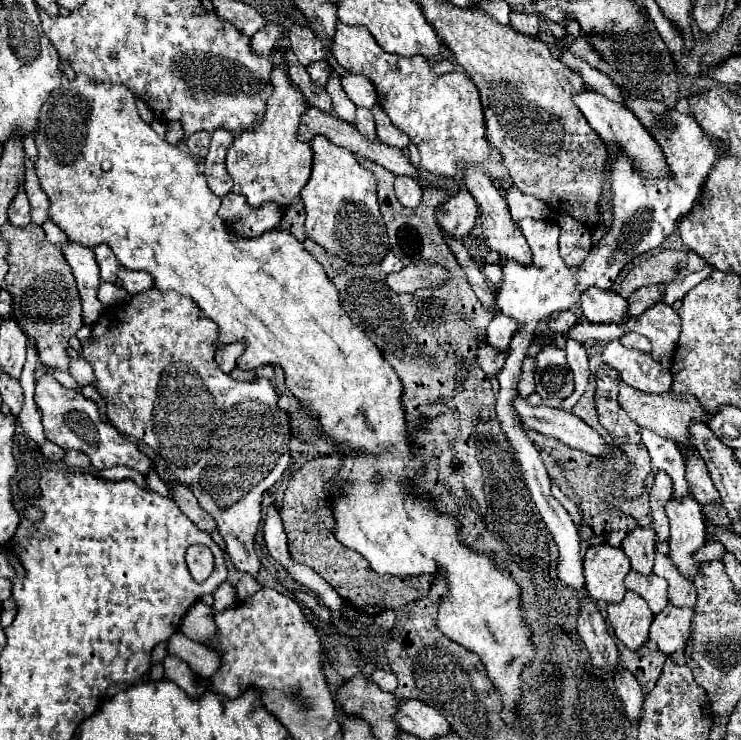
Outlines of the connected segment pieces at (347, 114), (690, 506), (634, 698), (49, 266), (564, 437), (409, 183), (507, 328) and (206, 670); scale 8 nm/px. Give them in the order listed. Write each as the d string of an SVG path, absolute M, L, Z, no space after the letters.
M332 68L332 76L328 78L328 84L324 88L330 94L330 100L332 100L332 106L334 106L334 114L340 120L346 120L346 122L354 124L354 120L356 120L356 104L352 104L352 100L348 100L344 88L340 86L340 78L342 78L342 74L338 74Z
M694 498L670 500L666 504L666 516L670 520L670 552L668 556L684 578L700 574L700 562L694 554L706 546L706 524L702 508Z
M624 668L614 674L614 684L616 684L616 694L622 702L622 708L634 724L640 722L642 716L642 706L644 706L644 692L638 684L638 680Z
M4 224L2 228L2 238L8 242L8 274L4 280L6 290L12 294L14 298L14 320L20 324L20 328L26 332L28 338L34 338L40 350L40 360L56 370L66 372L68 364L72 362L70 356L70 338L76 336L76 332L84 326L82 322L82 306L80 306L80 296L76 290L76 280L72 276L72 270L62 254L60 248L48 244L46 236L44 236L44 228L38 224L28 224L28 226L12 226L12 224Z
M524 398L514 400L514 410L520 414L522 424L544 436L552 436L576 450L584 450L594 456L612 456L614 450L604 442L604 438L592 430L584 420L572 412L564 412L548 406L528 406Z
M400 176L400 178L396 178L394 192L398 196L398 202L404 208L416 208L420 204L420 200L422 200L422 186L412 176Z
M498 312L486 330L486 342L492 344L492 348L504 352L508 348L514 332L516 332L516 322L512 318L504 316L502 312Z
M176 632L168 640L168 652L184 658L188 662L188 666L200 678L208 678L214 672L218 672L218 668L220 668L220 654L218 652L212 652L212 648L186 638L182 632Z

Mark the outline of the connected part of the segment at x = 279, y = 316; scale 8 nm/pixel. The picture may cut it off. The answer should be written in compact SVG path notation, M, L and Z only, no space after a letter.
M80 74L76 76L74 80L64 80L60 84L60 88L56 92L52 92L52 96L48 96L46 104L42 106L40 110L40 116L38 116L38 134L36 134L36 148L38 148L38 158L34 162L34 168L36 168L36 176L40 180L40 186L42 190L48 194L50 198L50 220L56 222L70 238L70 242L76 242L80 246L86 246L86 248L96 248L98 244L108 244L112 248L112 252L116 254L116 258L122 262L124 268L128 270L146 270L148 274L154 276L154 286L158 290L176 290L180 292L182 296L188 296L194 300L194 304L200 308L200 312L214 320L218 326L220 326L220 340L218 344L230 344L230 342L236 342L236 340L246 340L246 352L244 356L240 356L238 360L238 366L244 368L244 370L254 370L262 364L272 364L272 366L282 366L284 372L286 372L286 386L290 388L290 392L300 400L300 404L308 406L308 410L312 410L314 416L320 418L320 424L322 424L322 430L324 434L328 434L332 440L340 442L340 444L348 444L350 448L348 450L342 450L342 454L346 456L338 476L332 480L332 488L342 488L348 496L346 498L340 498L332 504L332 510L334 510L334 518L336 518L336 526L334 526L334 534L336 538L350 550L356 550L360 552L372 566L374 572L378 574L392 574L392 576L418 576L418 574L434 574L436 570L446 570L446 580L448 580L448 588L450 588L450 596L448 600L444 600L440 604L440 612L438 612L438 628L444 636L448 636L450 640L456 640L458 644L462 644L464 648L476 652L480 656L480 660L484 662L486 666L486 672L488 676L492 678L494 686L498 688L500 696L502 696L502 702L504 702L504 712L502 712L502 718L506 724L512 724L514 720L514 706L516 702L520 700L520 672L522 672L522 666L530 662L532 658L532 644L530 644L530 630L528 626L522 622L522 616L518 612L518 600L520 600L520 588L516 586L516 582L512 578L506 578L504 574L500 574L494 564L492 564L492 558L486 556L484 552L476 552L476 550L470 550L466 546L460 544L458 540L458 526L456 526L456 520L452 520L450 516L444 516L444 514L438 514L432 504L428 500L420 500L412 494L410 490L410 480L414 476L414 472L422 466L420 458L408 448L408 438L406 438L406 424L404 424L404 408L402 408L402 402L400 402L400 396L402 396L402 384L400 384L400 378L396 376L394 368L384 360L380 348L366 336L366 332L354 324L350 320L350 316L344 312L344 308L340 306L338 302L338 290L336 286L326 278L322 266L304 250L302 242L298 242L288 230L268 230L264 232L262 236L254 238L254 240L242 240L238 236L232 236L228 232L228 228L224 226L224 222L218 218L218 208L220 208L220 198L214 196L206 184L206 178L204 174L200 172L196 160L176 148L176 146L170 146L164 138L160 138L138 114L138 108L136 108L136 98L134 94L120 82L114 82L114 84L102 84L102 82L94 82L90 80L88 76Z

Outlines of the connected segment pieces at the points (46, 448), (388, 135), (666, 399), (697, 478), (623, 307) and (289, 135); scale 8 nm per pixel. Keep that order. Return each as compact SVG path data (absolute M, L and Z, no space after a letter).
M46 440L46 442L40 446L40 452L44 452L44 456L46 456L48 460L52 460L52 462L62 460L62 458L64 458L64 454L66 454L60 446L56 446L56 444L54 444L54 442L50 442L50 440Z
M376 104L376 108L372 108L372 114L374 114L374 118L376 118L376 130L378 130L380 142L384 142L384 144L388 144L388 146L402 148L402 150L408 148L410 138L408 138L402 130L398 130L398 128L392 126L392 122L390 122L388 116L380 110L378 104Z
M620 384L620 406L628 412L628 416L640 426L656 432L658 436L664 436L668 440L674 440L682 446L692 448L692 436L688 436L688 424L692 420L700 420L704 424L710 422L710 412L704 412L700 408L700 402L692 394L672 394L672 392L662 392L662 394L646 394L646 392L636 392L634 388L628 388L628 384Z
M686 450L684 452L688 454L686 456L686 472L688 472L688 484L692 488L692 494L696 496L696 500L700 504L712 504L712 506L720 506L722 500L720 500L720 494L716 492L716 486L712 484L712 478L708 476L708 468L704 464L704 460L700 460L696 456L696 452L692 450Z
M588 288L580 296L580 308L594 324L624 324L628 318L628 300L610 290Z
M282 66L272 70L272 84L274 92L266 100L262 122L234 140L226 154L226 168L234 182L232 192L242 194L248 204L262 206L264 202L274 202L280 208L288 208L298 200L300 190L308 184L306 180L312 170L312 150L306 142L296 138L300 116L308 104L304 96L290 84Z

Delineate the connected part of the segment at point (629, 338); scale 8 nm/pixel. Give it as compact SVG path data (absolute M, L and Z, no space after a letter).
M636 332L624 334L624 336L622 336L622 338L618 338L618 340L624 344L624 348L630 348L630 350L640 350L640 352L650 352L650 342L648 342L644 336L636 334Z

